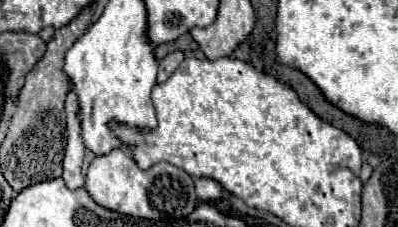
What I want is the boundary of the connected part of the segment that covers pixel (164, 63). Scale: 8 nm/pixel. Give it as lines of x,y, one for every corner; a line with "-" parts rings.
173,51
169,53
165,59
159,61
159,75
157,75
157,83
163,83
171,77
171,73
179,67
179,63
183,61
183,53
181,51

